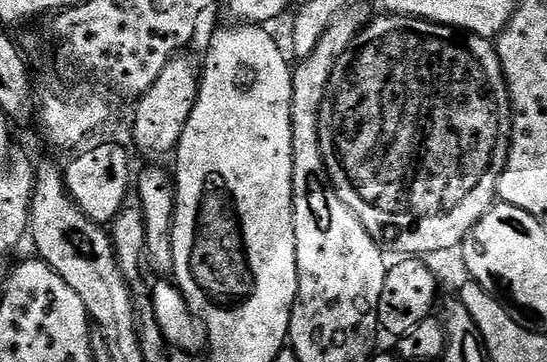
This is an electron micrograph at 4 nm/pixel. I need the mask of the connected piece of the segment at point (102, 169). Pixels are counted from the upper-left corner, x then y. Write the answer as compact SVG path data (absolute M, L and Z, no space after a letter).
M102 142L91 150L85 150L78 152L83 154L75 153L75 158L65 163L66 187L84 216L99 224L113 223L114 217L121 212L132 194L130 154L118 142Z

